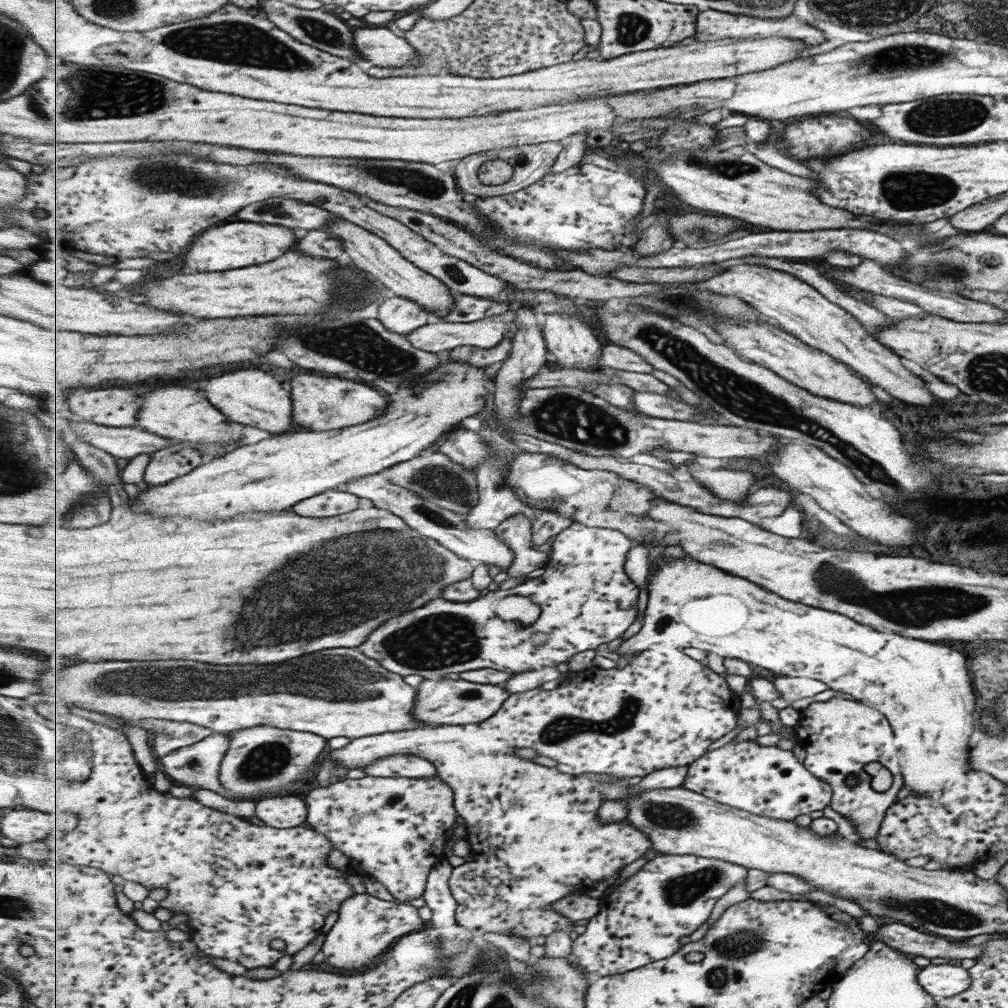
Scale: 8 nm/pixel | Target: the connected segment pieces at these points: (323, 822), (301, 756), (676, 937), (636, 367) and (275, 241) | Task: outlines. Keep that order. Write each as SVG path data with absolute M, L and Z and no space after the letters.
M366 775L359 779L345 779L313 789L305 800L308 804L307 826L328 836L335 849L340 850L353 862L357 862L357 874L372 876L397 900L422 898L428 887L433 868L445 859L445 844L453 836L457 822L455 792L439 775L425 778L377 777Z
M261 725L253 728L245 728L240 731L234 731L229 734L230 740L229 752L224 756L220 768L220 779L227 789L233 792L233 796L255 796L263 792L277 791L283 789L283 784L289 784L299 779L308 777L309 770L313 768L315 762L320 761L323 755L328 751L328 740L323 736L312 734L311 732L299 732L284 728L277 728L273 725Z
M667 854L655 857L648 861L637 874L599 898L599 914L588 922L586 931L574 940L572 955L577 958L578 964L595 978L621 975L668 959L682 950L685 945L682 939L691 936L695 930L699 930L705 921L709 920L721 896L725 896L735 884L745 882L747 874L749 874L747 867L723 859Z
M606 343L603 346L603 354L599 358L599 364L617 370L640 373L650 373L656 369L639 353L613 343Z
M231 222L225 226L209 228L197 238L185 256L189 268L197 272L221 272L233 268L245 268L253 264L263 264L279 258L295 244L295 234L289 228L277 224L257 224L257 222Z

